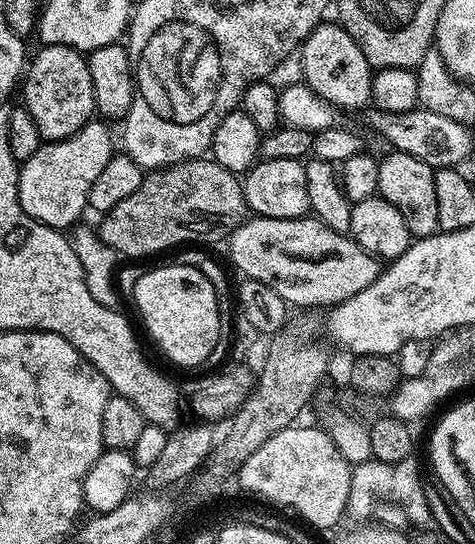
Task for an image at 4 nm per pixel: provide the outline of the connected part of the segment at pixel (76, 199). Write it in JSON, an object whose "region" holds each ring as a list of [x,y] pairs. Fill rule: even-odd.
{"region":[[[92,120],[76,134],[59,142],[44,141],[42,146],[19,167],[19,203],[33,220],[66,231],[80,221],[83,210],[88,209],[89,188],[101,176],[105,164],[116,153],[117,142],[111,139],[111,130],[103,120]]]}

